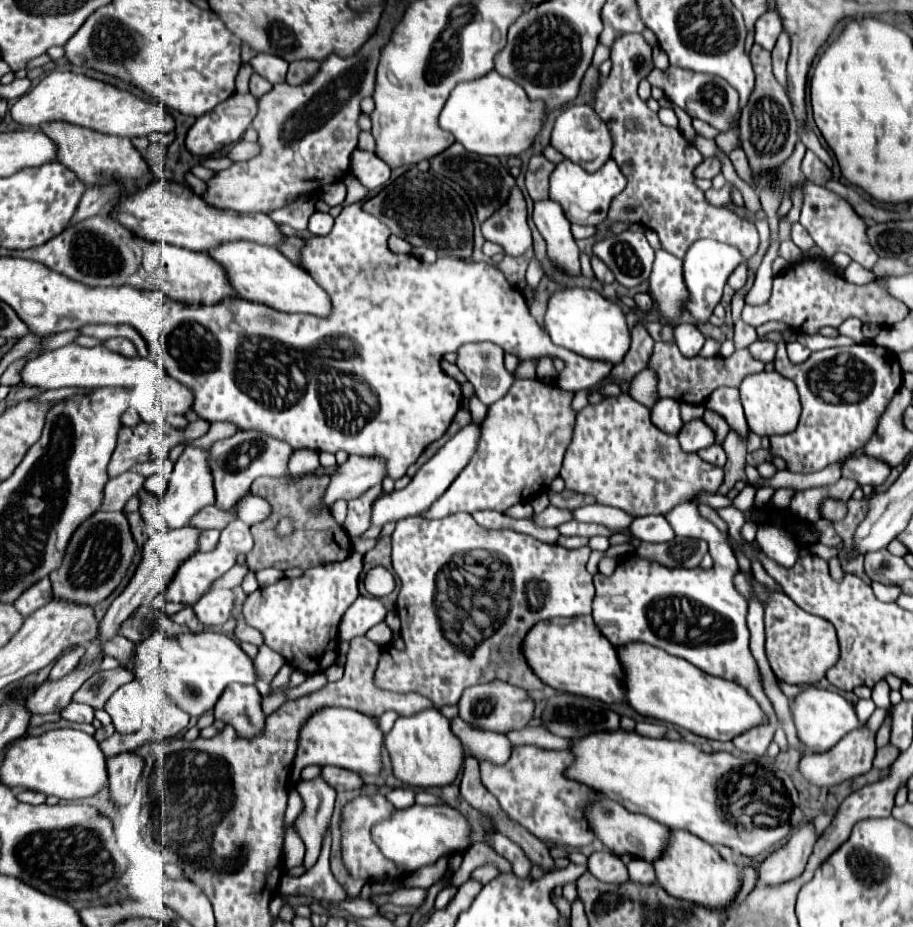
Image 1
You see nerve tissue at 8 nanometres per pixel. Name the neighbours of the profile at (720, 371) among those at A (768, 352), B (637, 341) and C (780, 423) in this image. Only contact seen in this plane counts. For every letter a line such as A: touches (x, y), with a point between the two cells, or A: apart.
A: touches (754, 356)
B: touches (650, 355)
C: touches (750, 374)

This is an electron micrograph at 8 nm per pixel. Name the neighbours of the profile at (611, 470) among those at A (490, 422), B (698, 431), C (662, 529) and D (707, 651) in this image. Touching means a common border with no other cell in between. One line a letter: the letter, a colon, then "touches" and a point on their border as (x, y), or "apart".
A: touches (568, 443)
B: touches (682, 449)
C: touches (649, 514)
D: touches (679, 504)

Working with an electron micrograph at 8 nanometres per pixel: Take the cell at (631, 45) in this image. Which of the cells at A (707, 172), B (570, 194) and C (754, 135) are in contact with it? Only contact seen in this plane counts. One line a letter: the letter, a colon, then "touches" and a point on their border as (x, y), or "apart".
A: touches (696, 167)
B: touches (619, 192)
C: apart

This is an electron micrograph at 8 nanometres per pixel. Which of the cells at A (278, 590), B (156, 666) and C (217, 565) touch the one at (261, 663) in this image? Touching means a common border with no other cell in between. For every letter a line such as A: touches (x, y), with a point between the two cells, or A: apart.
A: touches (275, 650)
B: touches (255, 667)
C: apart

